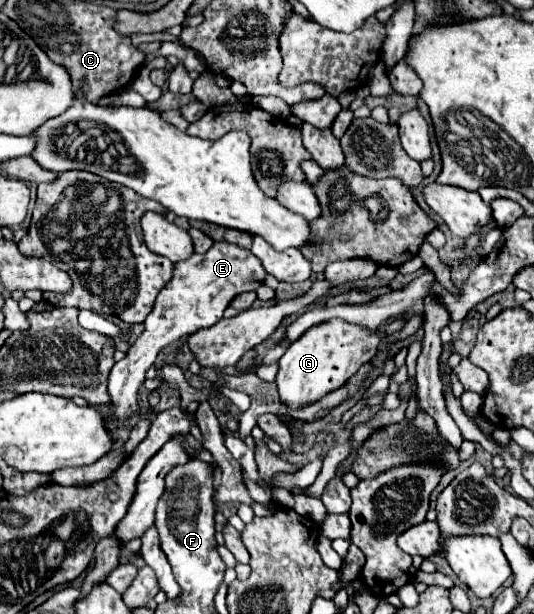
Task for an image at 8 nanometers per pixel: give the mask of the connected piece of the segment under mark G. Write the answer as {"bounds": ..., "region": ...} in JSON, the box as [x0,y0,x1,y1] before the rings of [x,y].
{"bounds":[275,321,379,409],"region":[[[327,321],[311,327],[297,343],[293,343],[279,361],[275,377],[279,399],[287,409],[303,409],[327,393],[341,387],[365,361],[377,353],[379,337],[375,331],[361,329],[347,321]]]}

